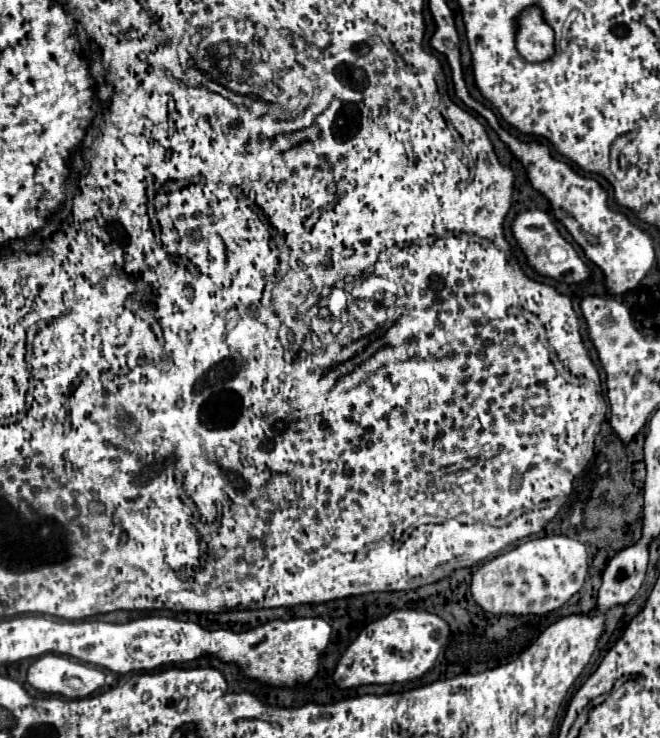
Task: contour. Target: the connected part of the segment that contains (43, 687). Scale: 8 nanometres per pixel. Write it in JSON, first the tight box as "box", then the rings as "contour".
{"box":[27,654,105,698],"contour":[[[45,654],[29,666],[27,682],[39,692],[85,698],[105,684],[105,674],[94,665],[69,656]]]}

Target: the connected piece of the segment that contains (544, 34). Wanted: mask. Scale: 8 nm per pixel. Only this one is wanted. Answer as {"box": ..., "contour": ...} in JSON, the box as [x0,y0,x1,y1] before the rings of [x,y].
{"box":[517,6,555,64],"contour":[[[529,6],[517,18],[517,52],[531,64],[545,62],[555,54],[555,32],[545,22],[541,8]]]}

